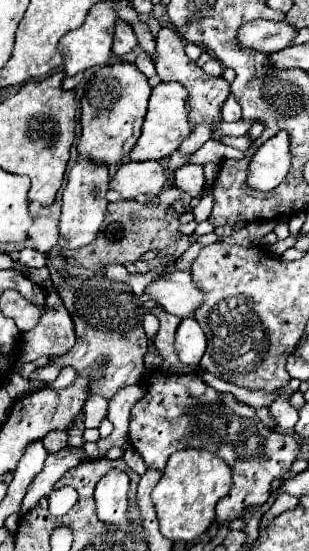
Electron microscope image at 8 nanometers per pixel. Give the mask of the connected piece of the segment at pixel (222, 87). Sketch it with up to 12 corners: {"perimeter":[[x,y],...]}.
{"perimeter":[[162,27],[156,73],[188,91],[188,121],[214,131],[230,83],[206,75],[184,53],[180,35]]}

